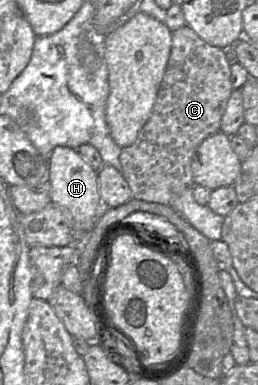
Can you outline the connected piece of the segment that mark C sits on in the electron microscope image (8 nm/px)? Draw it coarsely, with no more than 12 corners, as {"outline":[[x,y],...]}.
{"outline":[[189,26],[121,173],[132,197],[172,205],[220,131],[227,52]]}

